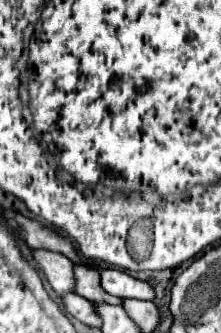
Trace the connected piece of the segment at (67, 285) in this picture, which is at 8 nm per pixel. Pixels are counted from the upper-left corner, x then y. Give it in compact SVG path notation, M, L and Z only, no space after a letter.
M40 249L34 251L34 261L58 295L74 293L74 263L68 257Z

